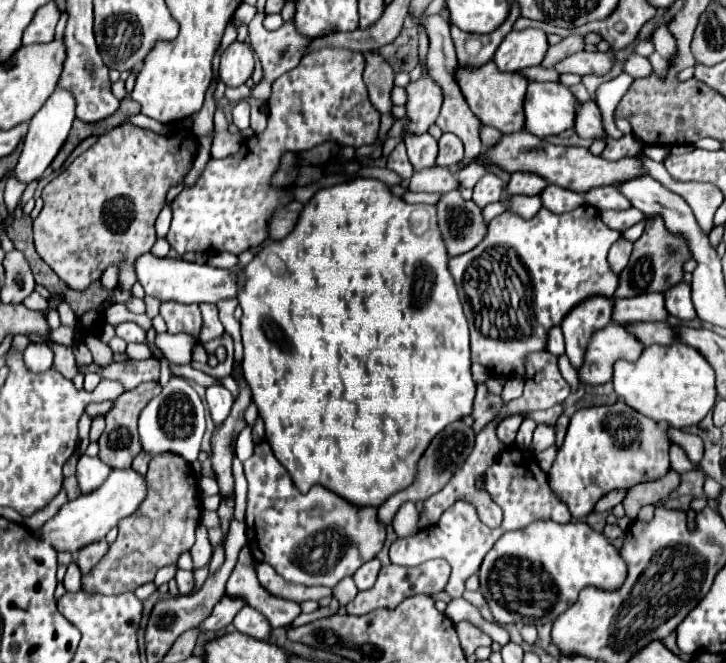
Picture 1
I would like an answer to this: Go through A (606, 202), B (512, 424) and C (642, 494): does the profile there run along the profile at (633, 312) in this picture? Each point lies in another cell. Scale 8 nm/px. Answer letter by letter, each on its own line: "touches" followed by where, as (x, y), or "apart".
A: apart
B: apart
C: apart

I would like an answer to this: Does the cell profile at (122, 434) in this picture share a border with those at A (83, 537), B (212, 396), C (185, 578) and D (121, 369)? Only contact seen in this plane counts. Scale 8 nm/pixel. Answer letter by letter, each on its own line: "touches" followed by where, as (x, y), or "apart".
A: touches (122, 469)
B: apart
C: apart
D: touches (141, 383)

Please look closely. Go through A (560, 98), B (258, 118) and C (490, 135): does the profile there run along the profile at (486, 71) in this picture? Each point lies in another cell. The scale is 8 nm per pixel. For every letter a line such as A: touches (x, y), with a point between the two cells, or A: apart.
A: touches (523, 105)
B: apart
C: touches (495, 128)

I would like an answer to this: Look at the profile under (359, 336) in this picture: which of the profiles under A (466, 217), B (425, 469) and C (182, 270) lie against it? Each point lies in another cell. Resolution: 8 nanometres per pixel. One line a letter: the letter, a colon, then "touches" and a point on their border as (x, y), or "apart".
A: touches (440, 232)
B: touches (419, 461)
C: touches (240, 282)

